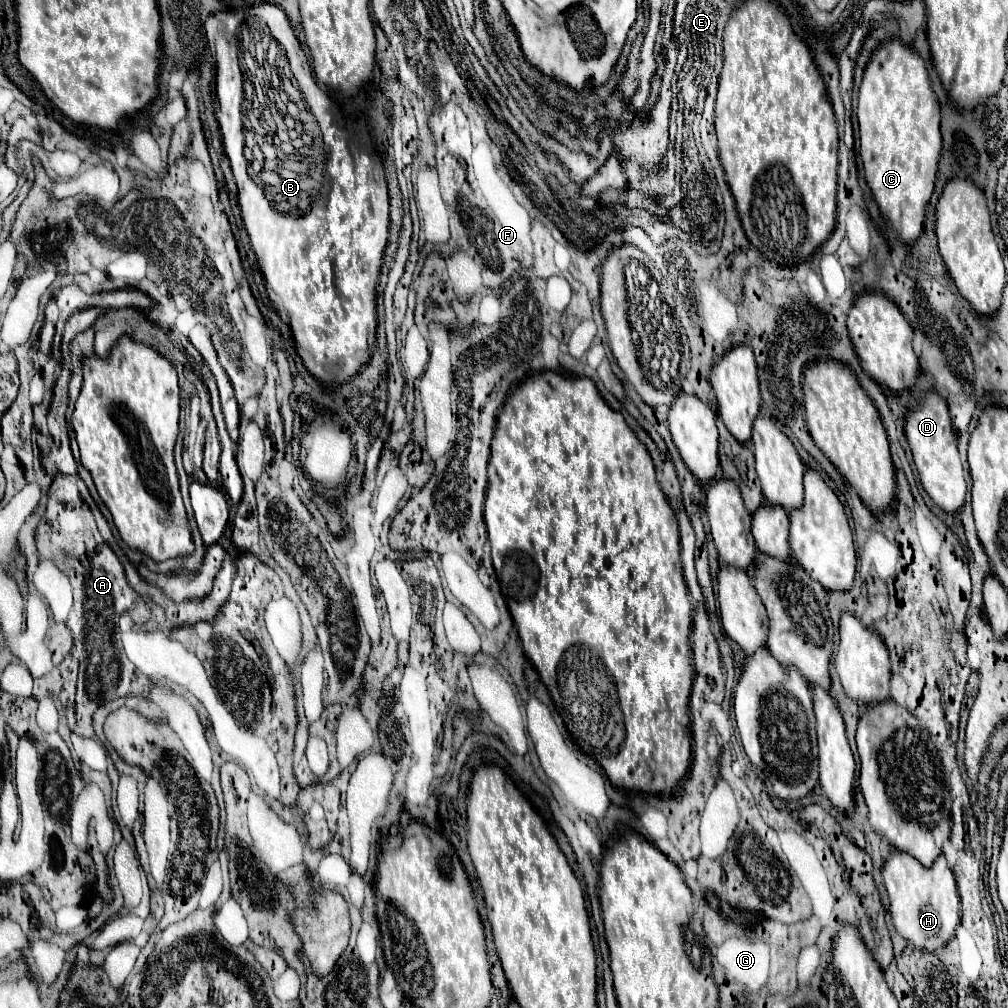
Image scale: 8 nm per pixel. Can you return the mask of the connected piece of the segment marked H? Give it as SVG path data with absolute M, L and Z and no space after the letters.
M893 848L881 868L881 876L891 902L889 912L893 926L905 940L917 948L933 952L955 934L959 922L959 892L943 854L931 868L925 868L917 858L911 858L911 854L903 854Z

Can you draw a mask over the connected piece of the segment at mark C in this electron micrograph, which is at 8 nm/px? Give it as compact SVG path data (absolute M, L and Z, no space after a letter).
M885 40L871 56L869 64L865 66L863 82L859 86L859 106L857 106L857 120L859 120L859 136L861 136L861 160L865 170L865 180L881 208L881 212L889 218L893 230L911 244L923 230L925 206L935 188L935 174L937 174L937 158L941 152L941 106L933 92L927 64L919 56L919 52L897 40Z

